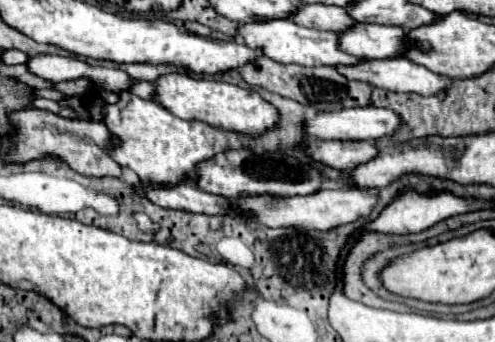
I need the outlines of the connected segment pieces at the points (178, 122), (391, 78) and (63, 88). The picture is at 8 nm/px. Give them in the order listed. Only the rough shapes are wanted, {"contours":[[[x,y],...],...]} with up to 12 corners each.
{"contours":[[[133,93],[107,103],[111,149],[143,181],[195,177],[221,129]],[[405,57],[337,65],[387,91],[441,93],[449,79]],[[87,79],[55,83],[53,89],[65,95],[83,95]]]}

